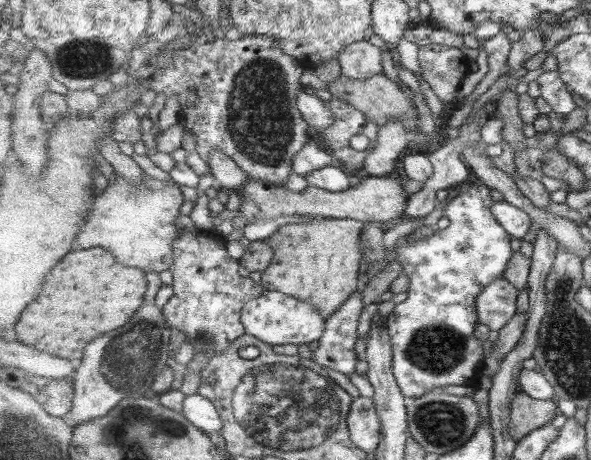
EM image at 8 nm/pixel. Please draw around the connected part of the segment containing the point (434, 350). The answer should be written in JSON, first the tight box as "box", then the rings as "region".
{"box":[388,184,514,400],"region":[[[485,184],[464,187],[464,190],[461,191],[456,198],[453,198],[446,206],[445,216],[450,220],[449,226],[442,230],[436,229],[431,236],[412,242],[412,244],[407,242],[406,237],[402,237],[397,241],[397,260],[403,265],[404,272],[411,278],[411,287],[407,292],[407,298],[400,304],[395,305],[393,311],[389,314],[388,324],[394,349],[394,374],[396,375],[400,388],[409,400],[412,398],[423,397],[423,395],[427,395],[429,392],[438,391],[438,389],[447,387],[447,385],[466,385],[474,387],[478,383],[479,376],[483,374],[482,363],[484,363],[484,355],[486,355],[486,353],[484,342],[476,336],[476,329],[480,324],[476,299],[493,280],[504,277],[504,273],[508,270],[509,262],[512,261],[514,254],[513,249],[511,249],[512,235],[501,223],[499,223],[499,221],[497,221],[495,215],[493,215],[493,204],[495,202],[496,201],[491,199],[491,188],[487,187]]]}

